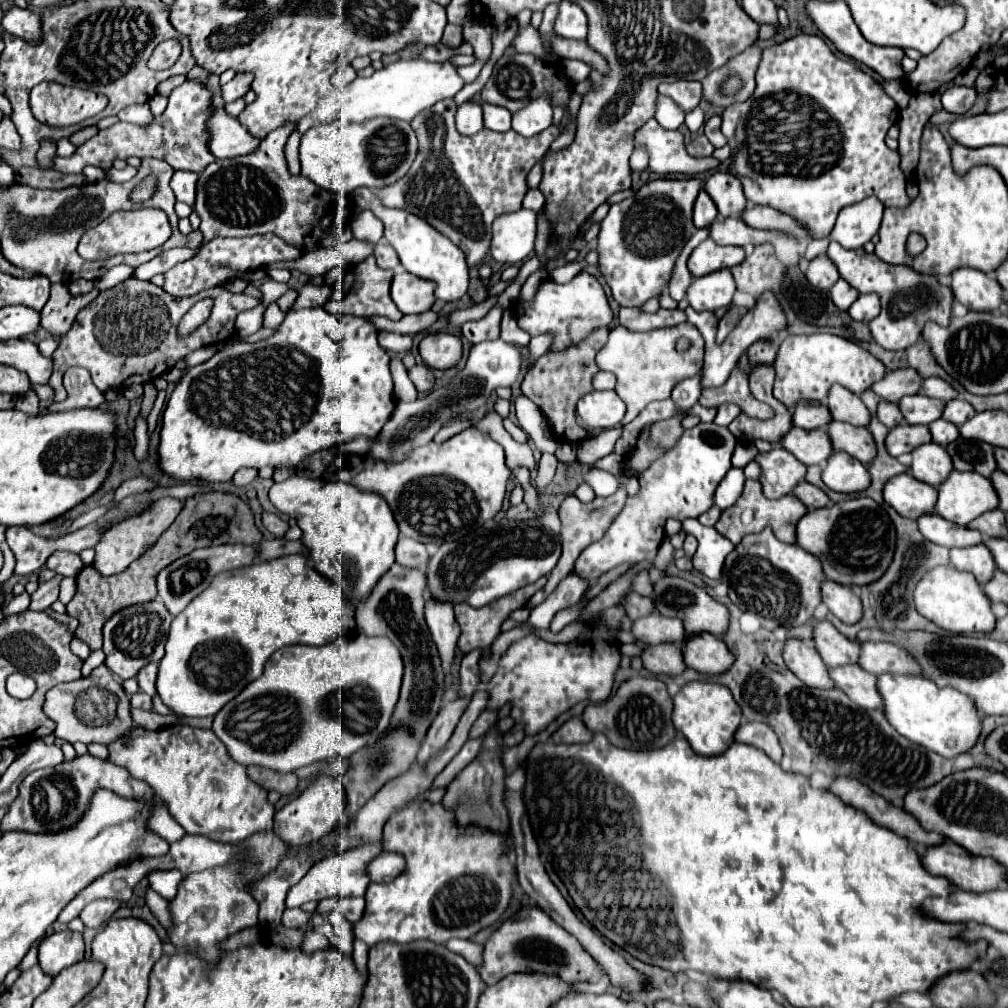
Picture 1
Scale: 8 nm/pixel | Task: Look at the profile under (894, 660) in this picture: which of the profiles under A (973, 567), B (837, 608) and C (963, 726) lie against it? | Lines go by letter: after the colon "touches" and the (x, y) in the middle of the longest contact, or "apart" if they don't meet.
A: apart
B: apart
C: touches (900, 675)

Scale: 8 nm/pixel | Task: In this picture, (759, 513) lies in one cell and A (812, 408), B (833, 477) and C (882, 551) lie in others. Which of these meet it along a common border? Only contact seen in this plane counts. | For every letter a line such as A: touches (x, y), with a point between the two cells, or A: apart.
A: apart
B: apart
C: touches (797, 524)

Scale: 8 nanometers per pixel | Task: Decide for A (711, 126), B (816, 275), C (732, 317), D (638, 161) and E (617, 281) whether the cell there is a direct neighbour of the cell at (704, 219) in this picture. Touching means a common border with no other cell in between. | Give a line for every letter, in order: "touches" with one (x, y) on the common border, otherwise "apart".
A: apart
B: apart
C: apart
D: apart
E: touches (692, 210)

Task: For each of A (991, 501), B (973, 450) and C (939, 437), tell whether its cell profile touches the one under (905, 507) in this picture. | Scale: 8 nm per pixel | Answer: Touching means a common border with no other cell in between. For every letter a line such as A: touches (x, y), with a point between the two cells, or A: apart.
A: touches (937, 499)
B: apart
C: apart

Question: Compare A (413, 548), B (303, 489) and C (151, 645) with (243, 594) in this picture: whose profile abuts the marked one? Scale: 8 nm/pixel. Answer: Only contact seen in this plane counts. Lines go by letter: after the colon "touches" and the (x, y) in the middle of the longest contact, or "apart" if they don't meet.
A: apart
B: touches (330, 580)
C: touches (166, 639)

